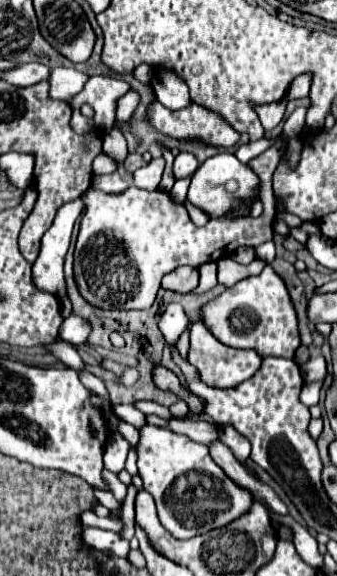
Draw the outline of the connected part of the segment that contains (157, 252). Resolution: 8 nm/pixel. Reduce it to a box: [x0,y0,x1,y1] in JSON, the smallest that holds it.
[74,107,306,309]

